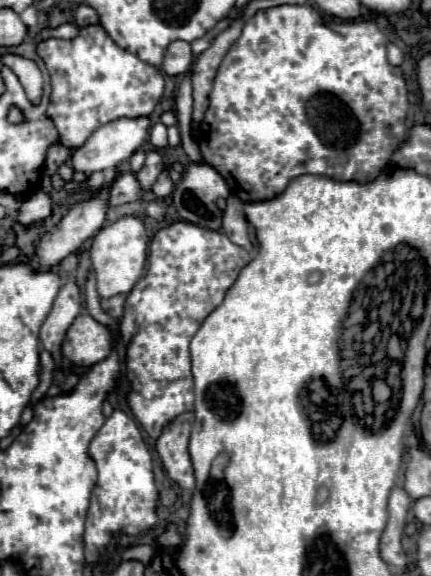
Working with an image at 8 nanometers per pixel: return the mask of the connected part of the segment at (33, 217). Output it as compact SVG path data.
M35 192L27 200L23 200L21 208L17 210L17 222L21 226L33 226L47 220L53 214L55 202L45 192Z

